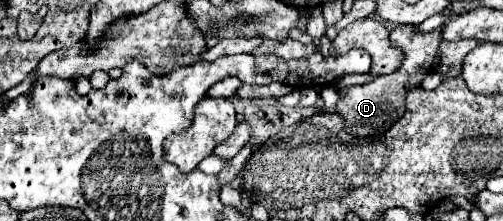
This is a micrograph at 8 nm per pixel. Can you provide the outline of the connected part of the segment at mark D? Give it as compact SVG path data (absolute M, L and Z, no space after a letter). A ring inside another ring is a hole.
M396 26L390 32L390 40L404 50L404 62L400 68L388 76L378 76L374 82L364 86L350 86L342 90L342 100L336 104L338 114L344 116L344 128L352 136L380 136L384 134L406 110L402 106L406 102L408 90L420 86L426 74L434 68L434 58L438 54L438 46L442 42L442 32L432 30L432 34L418 34L414 26Z

